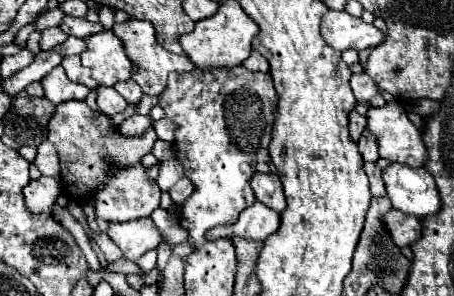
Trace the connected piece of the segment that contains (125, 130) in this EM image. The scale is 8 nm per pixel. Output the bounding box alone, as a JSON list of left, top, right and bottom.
[119,115,153,135]

